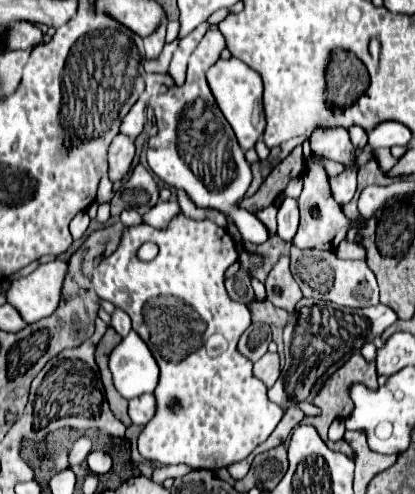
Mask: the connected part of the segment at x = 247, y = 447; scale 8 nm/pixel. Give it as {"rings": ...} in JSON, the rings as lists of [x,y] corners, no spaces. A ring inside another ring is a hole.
{"rings":[[[184,214],[174,218],[166,230],[156,230],[148,224],[130,226],[124,230],[118,250],[104,258],[94,270],[94,288],[102,300],[122,308],[132,318],[136,334],[148,344],[160,366],[160,382],[156,388],[158,410],[138,436],[138,452],[160,464],[188,464],[204,470],[226,468],[244,460],[260,446],[280,422],[284,410],[268,398],[268,388],[252,374],[252,362],[238,352],[242,332],[252,324],[246,304],[236,302],[224,288],[224,272],[236,260],[236,244],[226,228],[210,220],[190,220]],[[144,242],[158,244],[160,252],[152,262],[140,262],[136,250]]]}

